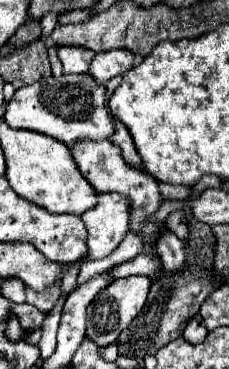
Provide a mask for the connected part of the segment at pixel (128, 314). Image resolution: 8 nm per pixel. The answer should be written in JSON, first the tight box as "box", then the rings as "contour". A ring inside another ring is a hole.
{"box":[87,276,151,346],"contour":[[[129,276],[129,278],[113,280],[107,288],[103,288],[103,292],[99,292],[87,308],[87,338],[93,340],[97,346],[113,344],[145,306],[149,286],[151,286],[149,276]]]}

